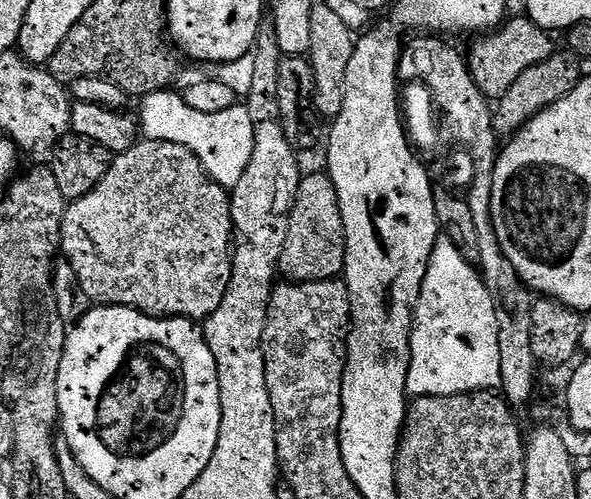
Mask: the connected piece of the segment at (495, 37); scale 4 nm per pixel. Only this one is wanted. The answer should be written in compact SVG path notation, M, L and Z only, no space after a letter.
M526 17L510 19L498 29L476 38L479 40L472 45L471 55L469 54L471 75L481 93L491 101L497 101L505 93L509 93L513 81L517 81L517 77L525 73L525 69L541 65L541 61L545 61L557 51L554 41L551 40L554 39L552 32L543 31L532 19Z

